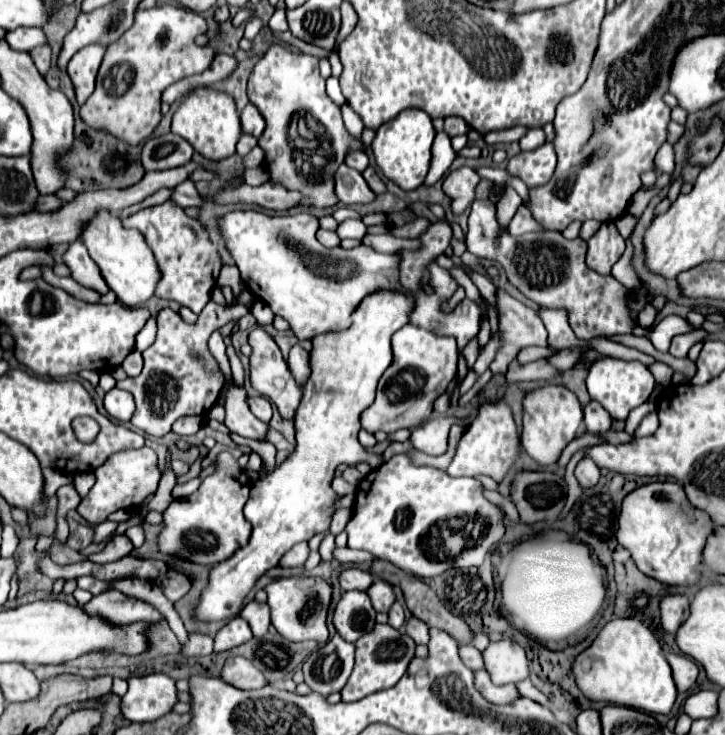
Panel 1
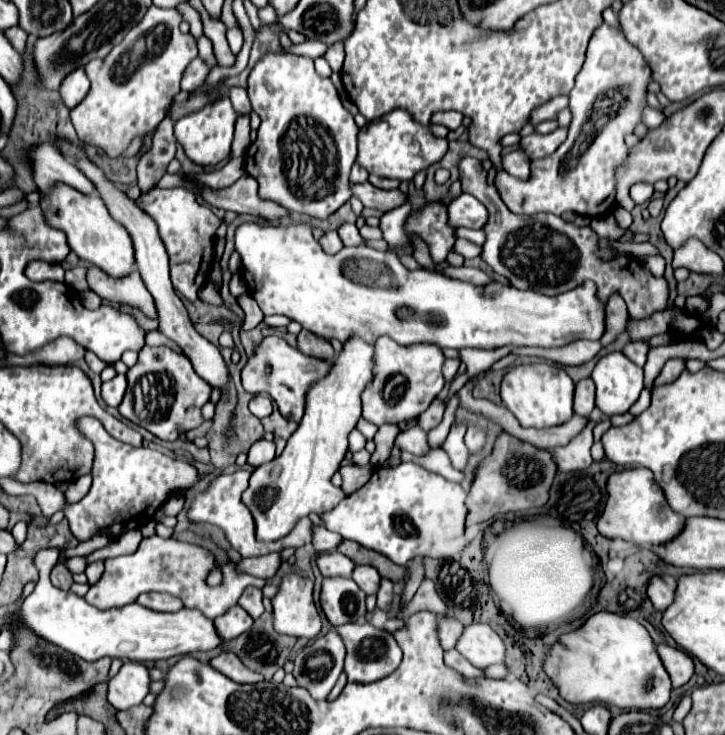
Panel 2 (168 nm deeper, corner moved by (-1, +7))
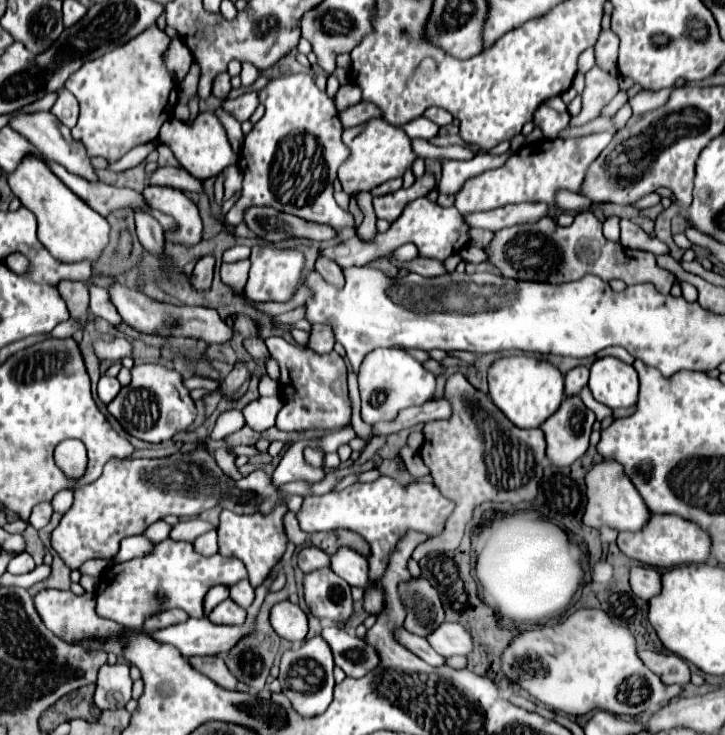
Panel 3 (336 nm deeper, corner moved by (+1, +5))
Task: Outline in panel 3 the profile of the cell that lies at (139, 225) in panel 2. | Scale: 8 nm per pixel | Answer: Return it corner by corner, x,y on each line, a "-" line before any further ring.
36,111
36,113
12,113
10,115
10,121
8,125
18,131
22,137
26,137
30,143
34,143
34,147
38,147
38,153
46,159
46,161
54,161
54,163
60,163
64,165
70,173
76,173
76,175
82,175
86,177
88,181
96,181
96,173
90,165
90,157
86,153
86,149
76,143
70,135
70,129
64,127
50,111

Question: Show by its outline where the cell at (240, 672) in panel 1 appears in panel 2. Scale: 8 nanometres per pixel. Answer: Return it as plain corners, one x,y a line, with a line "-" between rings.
230,651
220,653
218,657
214,657
214,659
210,661
210,665
212,665
216,671
224,673
226,677
230,677
232,681
236,681
236,683
258,683
258,681
264,679
264,677
260,677
260,673
252,673
252,669
248,669
248,667
236,657
236,653
230,653

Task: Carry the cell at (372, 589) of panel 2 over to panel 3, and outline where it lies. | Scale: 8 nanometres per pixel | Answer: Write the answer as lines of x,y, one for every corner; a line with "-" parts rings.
338,547
338,551
330,555
330,569
348,585
362,589
368,585
368,561
364,555
358,555
358,551
350,551
350,547

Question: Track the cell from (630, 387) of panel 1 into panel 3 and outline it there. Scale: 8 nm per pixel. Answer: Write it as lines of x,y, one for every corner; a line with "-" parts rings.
616,357
596,359
588,385
594,399
610,409
632,407
638,401
638,375
632,365

